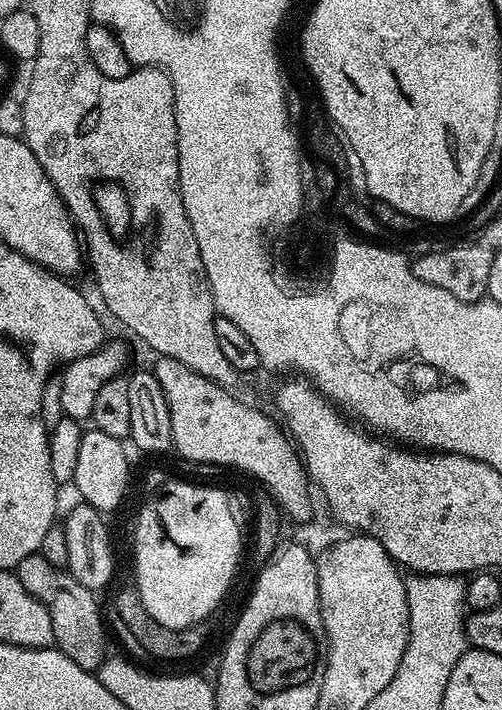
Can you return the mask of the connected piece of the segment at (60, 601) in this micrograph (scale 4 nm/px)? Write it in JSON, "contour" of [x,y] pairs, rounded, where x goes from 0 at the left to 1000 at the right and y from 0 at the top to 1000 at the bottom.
{"contour":[[[78,780],[44,786],[28,801],[36,820],[52,825],[52,831],[76,848],[96,856],[100,877],[108,880],[110,911],[139,927],[139,932],[155,932],[163,944],[189,948],[199,934],[211,927],[207,918],[207,873],[199,869],[199,851],[191,846],[193,835],[181,828],[163,825],[143,813],[143,807],[100,797],[92,786]]]}

